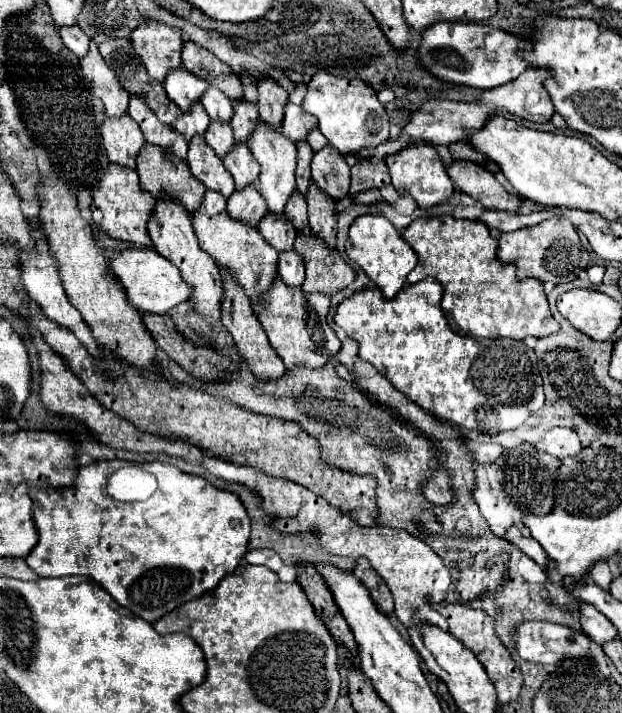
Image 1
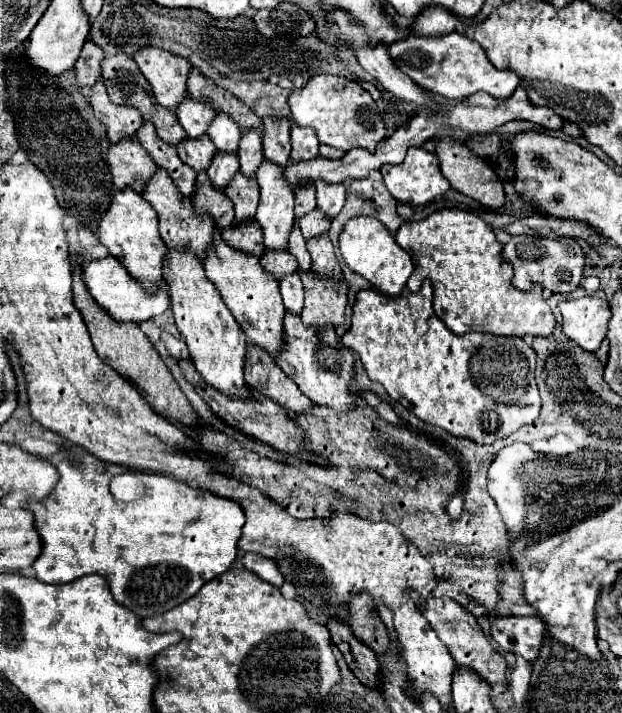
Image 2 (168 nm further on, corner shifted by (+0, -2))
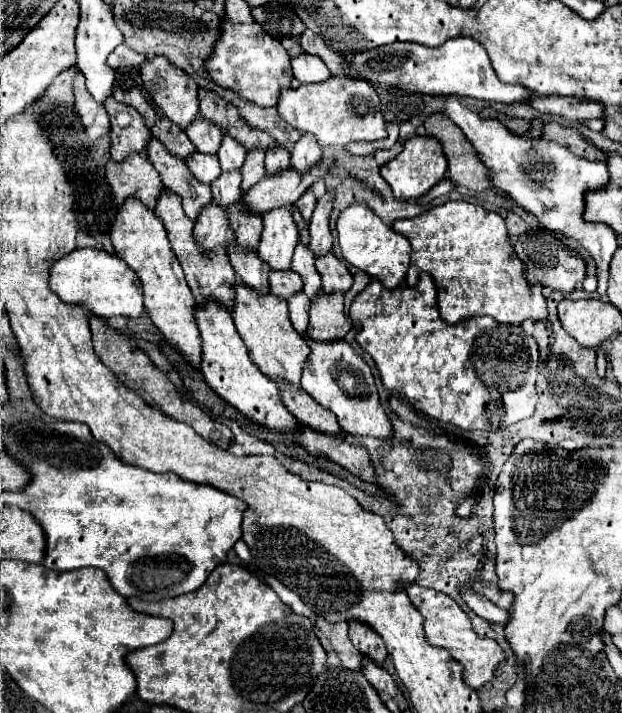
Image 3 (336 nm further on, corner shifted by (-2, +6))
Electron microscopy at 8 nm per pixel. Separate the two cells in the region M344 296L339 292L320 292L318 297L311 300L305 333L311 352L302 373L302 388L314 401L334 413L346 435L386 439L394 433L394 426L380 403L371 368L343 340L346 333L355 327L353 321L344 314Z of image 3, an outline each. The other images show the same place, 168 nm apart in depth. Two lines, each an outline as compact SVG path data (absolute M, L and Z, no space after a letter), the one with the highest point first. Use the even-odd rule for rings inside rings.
M324 294L311 300L309 324L305 338L311 341L332 342L343 340L352 328L352 320L344 314L344 294Z
M307 339L310 355L303 369L301 384L308 396L334 413L346 435L386 439L394 426L382 407L374 375L366 361L344 340L323 342Z

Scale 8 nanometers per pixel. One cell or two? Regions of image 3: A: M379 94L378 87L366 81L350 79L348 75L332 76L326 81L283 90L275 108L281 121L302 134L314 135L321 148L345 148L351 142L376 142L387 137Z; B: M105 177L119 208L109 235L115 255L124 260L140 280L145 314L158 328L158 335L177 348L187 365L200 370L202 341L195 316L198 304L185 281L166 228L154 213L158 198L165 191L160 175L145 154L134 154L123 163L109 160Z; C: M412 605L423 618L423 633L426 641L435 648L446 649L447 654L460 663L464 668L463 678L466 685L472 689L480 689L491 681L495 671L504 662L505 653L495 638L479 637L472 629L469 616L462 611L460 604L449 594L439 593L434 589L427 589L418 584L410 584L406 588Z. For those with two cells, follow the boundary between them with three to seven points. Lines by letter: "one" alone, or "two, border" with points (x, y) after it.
A: one
B: two, border (121, 208), (121, 205), (129, 197), (133, 197), (153, 211)
C: one

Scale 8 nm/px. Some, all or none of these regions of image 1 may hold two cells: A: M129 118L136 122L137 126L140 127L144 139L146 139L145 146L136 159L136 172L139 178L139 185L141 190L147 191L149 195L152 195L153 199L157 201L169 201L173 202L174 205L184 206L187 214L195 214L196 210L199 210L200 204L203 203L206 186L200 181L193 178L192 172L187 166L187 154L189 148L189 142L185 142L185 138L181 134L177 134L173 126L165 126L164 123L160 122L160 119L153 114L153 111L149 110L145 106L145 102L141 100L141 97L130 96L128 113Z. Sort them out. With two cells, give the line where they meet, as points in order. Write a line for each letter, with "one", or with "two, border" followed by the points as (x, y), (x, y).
A: two, border (146, 142), (161, 146), (186, 162)

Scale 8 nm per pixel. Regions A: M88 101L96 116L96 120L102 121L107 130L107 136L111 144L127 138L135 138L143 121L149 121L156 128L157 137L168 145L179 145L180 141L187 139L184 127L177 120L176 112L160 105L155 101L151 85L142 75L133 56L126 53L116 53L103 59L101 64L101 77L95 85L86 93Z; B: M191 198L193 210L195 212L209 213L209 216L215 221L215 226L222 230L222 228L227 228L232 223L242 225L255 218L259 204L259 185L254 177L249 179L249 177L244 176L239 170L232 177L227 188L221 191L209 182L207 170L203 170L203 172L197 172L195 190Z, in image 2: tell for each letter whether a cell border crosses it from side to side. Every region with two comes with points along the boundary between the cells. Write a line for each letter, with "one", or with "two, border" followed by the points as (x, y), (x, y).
A: two, border (101, 75), (107, 96), (115, 104), (131, 105), (143, 120)
B: two, border (225, 191), (232, 204), (235, 222)

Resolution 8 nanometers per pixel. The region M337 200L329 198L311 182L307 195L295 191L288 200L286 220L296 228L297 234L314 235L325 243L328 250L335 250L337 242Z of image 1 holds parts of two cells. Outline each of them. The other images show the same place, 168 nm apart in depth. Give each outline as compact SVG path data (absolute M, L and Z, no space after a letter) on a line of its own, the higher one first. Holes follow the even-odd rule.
M311 182L305 195L308 211L309 230L328 250L335 250L337 242L337 200L329 198L318 189L316 183Z
M298 191L292 193L291 198L288 200L287 208L285 210L286 220L292 223L296 228L297 234L311 236L309 230L308 211L306 198L300 195Z

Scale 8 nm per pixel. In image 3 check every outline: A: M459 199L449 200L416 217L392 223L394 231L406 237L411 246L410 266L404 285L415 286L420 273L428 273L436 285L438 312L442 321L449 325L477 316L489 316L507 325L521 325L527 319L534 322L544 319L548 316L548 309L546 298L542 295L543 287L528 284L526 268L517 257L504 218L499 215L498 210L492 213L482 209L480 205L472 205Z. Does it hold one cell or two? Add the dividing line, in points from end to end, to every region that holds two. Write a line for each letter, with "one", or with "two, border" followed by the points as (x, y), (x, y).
A: one

